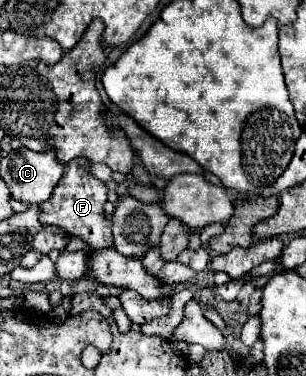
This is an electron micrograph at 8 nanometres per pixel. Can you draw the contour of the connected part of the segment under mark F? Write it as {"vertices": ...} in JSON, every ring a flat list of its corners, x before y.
{"vertices":[[72,159,72,163,66,165,66,171,62,179,58,181,52,197,42,205,40,223,42,225,56,225,64,229,68,235,76,235,84,239,92,247,110,247,112,245,112,229,110,221,104,213,104,203,108,195,106,183,96,179,90,171,88,159]]}

